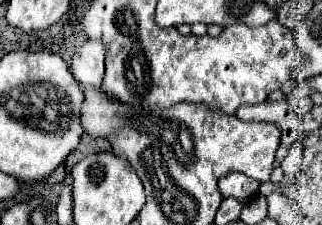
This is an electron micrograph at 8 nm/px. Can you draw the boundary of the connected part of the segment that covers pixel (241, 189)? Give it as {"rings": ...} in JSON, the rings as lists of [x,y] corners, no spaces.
{"rings":[[[230,173],[218,181],[218,189],[222,197],[234,197],[240,201],[248,201],[258,193],[258,183],[244,173]]]}

